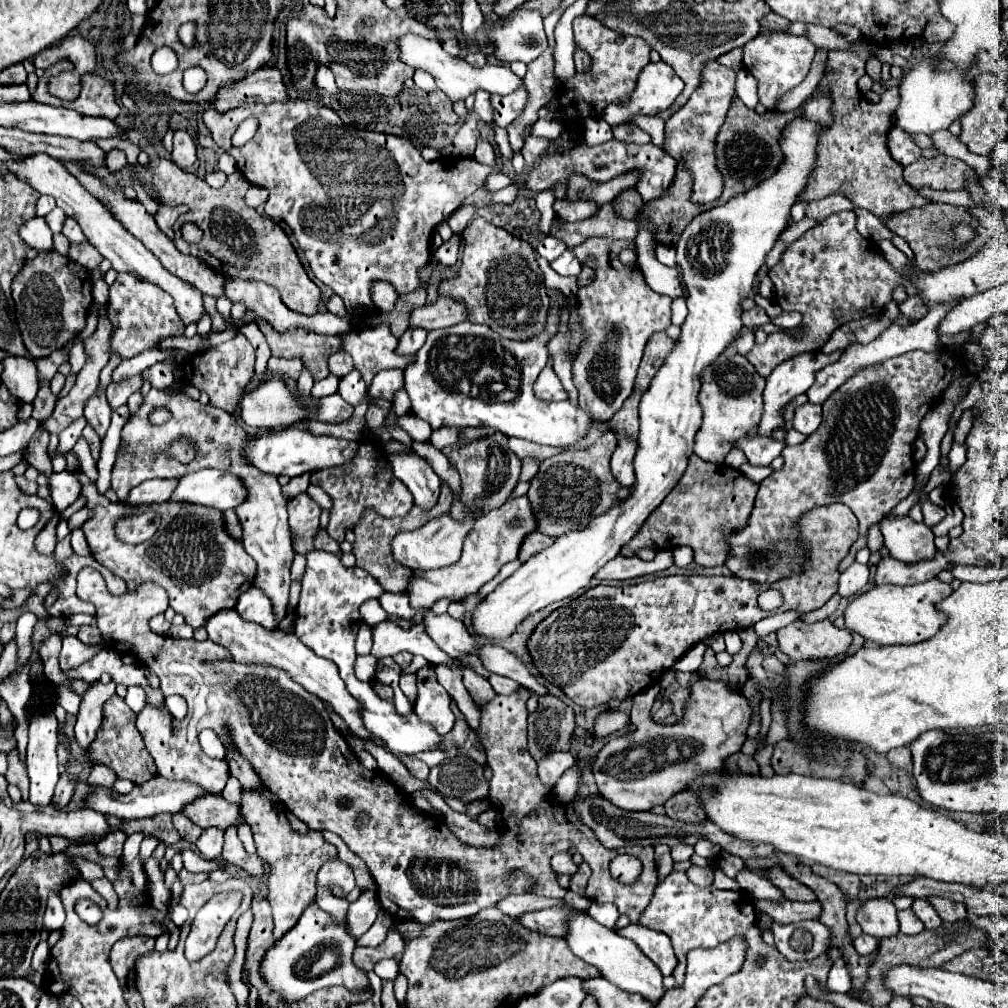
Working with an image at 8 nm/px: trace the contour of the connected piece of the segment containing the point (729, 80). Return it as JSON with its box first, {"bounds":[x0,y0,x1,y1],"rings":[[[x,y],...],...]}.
{"bounds":[666,59,736,203],"rings":[[[716,59],[706,61],[700,73],[702,79],[700,89],[696,89],[690,95],[688,103],[666,121],[666,151],[676,161],[680,159],[686,161],[686,167],[694,177],[692,201],[696,203],[712,203],[722,195],[724,189],[722,175],[716,169],[716,161],[714,161],[714,139],[734,99],[734,75],[736,73],[732,69],[720,65]]]}

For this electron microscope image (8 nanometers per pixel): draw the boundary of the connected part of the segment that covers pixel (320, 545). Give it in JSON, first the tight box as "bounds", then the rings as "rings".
{"bounds":[314,531,340,553],"rings":[[[320,531],[320,533],[316,535],[314,547],[316,547],[316,549],[322,549],[322,551],[330,551],[330,553],[338,553],[338,551],[340,551],[338,543],[336,543],[328,533],[324,533],[324,531]]]}

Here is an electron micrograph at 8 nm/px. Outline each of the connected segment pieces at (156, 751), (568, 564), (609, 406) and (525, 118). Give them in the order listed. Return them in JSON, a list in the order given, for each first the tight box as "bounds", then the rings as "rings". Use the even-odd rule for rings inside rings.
[{"bounds":[77,567,656,923],"rings":[[[84,567],[77,576],[77,596],[90,601],[96,607],[96,621],[98,629],[102,631],[104,639],[112,649],[118,653],[128,653],[142,661],[142,665],[150,667],[160,677],[160,687],[164,693],[176,693],[182,695],[188,701],[188,715],[182,720],[172,717],[168,709],[156,709],[146,704],[137,715],[136,726],[146,743],[148,753],[152,755],[158,775],[174,781],[192,781],[202,785],[204,789],[220,794],[229,777],[229,766],[225,759],[208,757],[200,743],[198,733],[202,729],[214,729],[220,739],[228,739],[236,749],[244,753],[244,757],[250,761],[254,771],[260,775],[262,783],[282,799],[286,809],[294,813],[300,821],[304,821],[314,831],[332,831],[344,839],[344,843],[350,847],[352,853],[362,857],[366,867],[370,869],[372,877],[378,885],[378,897],[382,909],[390,917],[408,917],[416,919],[420,923],[432,923],[434,919],[462,919],[472,917],[478,911],[496,905],[500,899],[504,899],[510,893],[536,893],[544,897],[561,899],[566,894],[556,881],[555,871],[550,865],[552,855],[566,851],[568,847],[576,847],[578,853],[584,857],[584,861],[592,867],[592,877],[586,887],[586,897],[596,903],[614,903],[622,915],[630,919],[630,923],[638,923],[640,915],[644,913],[644,907],[648,907],[652,899],[652,891],[656,887],[656,863],[654,863],[654,847],[652,846],[627,846],[618,849],[606,849],[598,843],[592,831],[584,827],[574,813],[576,799],[584,799],[588,795],[600,795],[592,769],[586,761],[576,761],[576,769],[582,771],[582,781],[578,787],[578,793],[568,803],[556,803],[552,799],[552,791],[540,783],[536,775],[536,761],[530,757],[526,747],[526,699],[530,697],[530,691],[524,687],[518,687],[512,695],[494,697],[490,703],[482,707],[482,719],[478,727],[478,737],[482,745],[486,747],[488,765],[494,771],[494,777],[490,779],[490,801],[494,803],[494,809],[500,813],[498,823],[498,845],[492,849],[472,847],[462,841],[446,827],[446,823],[424,815],[412,807],[408,807],[408,797],[404,791],[400,791],[392,781],[378,769],[366,769],[348,749],[346,739],[334,729],[330,715],[316,699],[316,695],[304,691],[298,683],[294,683],[284,671],[274,667],[262,667],[262,665],[240,665],[230,659],[230,653],[216,645],[213,641],[182,641],[172,637],[162,637],[152,633],[148,621],[154,615],[163,613],[169,606],[168,593],[154,583],[144,583],[142,587],[136,587],[134,591],[126,591],[124,595],[112,595],[104,583],[104,579],[98,571]],[[348,797],[350,805],[340,807],[338,799]],[[360,815],[368,815],[368,823],[358,823]],[[618,855],[634,855],[642,861],[642,865],[652,865],[652,869],[644,869],[636,883],[628,885],[624,889],[624,883],[616,881],[610,875],[610,861]]]},{"bounds":[474,95,832,639],"rings":[[[816,95],[816,99],[808,97],[804,105],[804,117],[796,119],[796,123],[790,123],[784,129],[782,135],[782,151],[784,151],[784,163],[772,175],[770,179],[762,181],[754,189],[734,195],[728,203],[718,205],[706,213],[700,213],[692,219],[692,223],[686,227],[686,231],[680,235],[680,241],[676,245],[676,259],[678,267],[682,271],[682,281],[686,283],[688,291],[688,317],[682,325],[680,341],[674,343],[672,353],[668,355],[666,363],[660,367],[656,377],[652,379],[648,391],[642,395],[640,401],[640,435],[638,435],[638,451],[634,455],[634,477],[636,481],[630,487],[630,495],[626,501],[620,501],[608,513],[596,517],[590,521],[588,527],[580,531],[568,531],[562,537],[554,541],[552,547],[540,551],[538,555],[530,557],[512,577],[502,581],[474,611],[474,629],[478,635],[486,639],[506,639],[514,633],[514,629],[520,625],[522,619],[532,615],[538,609],[544,609],[550,603],[562,601],[578,593],[580,589],[588,587],[592,577],[600,567],[604,567],[610,559],[614,559],[620,549],[640,531],[648,515],[666,499],[666,495],[676,487],[680,477],[686,471],[688,457],[692,455],[694,447],[694,435],[702,425],[702,407],[698,403],[698,391],[700,391],[700,377],[698,373],[708,367],[740,333],[742,329],[742,309],[740,301],[750,297],[754,293],[754,277],[758,269],[764,265],[766,253],[774,247],[780,231],[790,219],[790,207],[798,201],[798,195],[804,191],[804,185],[808,181],[808,175],[816,161],[816,143],[820,129],[826,127],[832,121],[830,115],[832,101],[826,95]]]},{"bounds":[572,237,672,419],"rings":[[[591,237],[576,247],[572,247],[572,253],[578,257],[580,263],[590,261],[588,265],[596,273],[596,281],[590,287],[584,287],[578,291],[578,315],[580,315],[580,325],[590,333],[588,339],[582,343],[576,359],[572,361],[572,373],[574,373],[574,385],[578,389],[578,403],[582,409],[592,413],[598,419],[610,419],[622,403],[630,397],[632,387],[634,387],[634,377],[644,353],[644,345],[650,339],[654,331],[664,331],[672,321],[670,321],[670,305],[672,299],[666,295],[660,295],[648,287],[644,281],[644,275],[638,267],[638,263],[624,265],[618,261],[610,252],[620,252],[623,248],[635,247],[634,241],[613,240],[604,237]]]},{"bounds":[506,48,555,151],"rings":[[[547,48],[538,59],[527,65],[526,75],[523,79],[524,86],[528,92],[528,103],[524,113],[506,129],[510,137],[510,145],[514,151],[522,149],[524,145],[524,131],[528,125],[536,123],[538,109],[544,107],[555,93],[553,57],[554,51]],[[552,81],[552,83],[550,83]]]}]

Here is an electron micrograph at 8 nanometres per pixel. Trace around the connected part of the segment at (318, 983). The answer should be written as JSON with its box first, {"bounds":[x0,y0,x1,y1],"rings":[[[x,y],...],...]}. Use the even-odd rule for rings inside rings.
{"bounds":[262,905,370,1001],"rings":[[[312,905],[312,907],[308,907],[304,911],[304,915],[296,923],[296,927],[292,927],[264,955],[262,977],[266,979],[270,989],[274,989],[274,991],[278,991],[282,995],[284,1001],[298,1001],[298,999],[310,995],[312,991],[318,991],[318,989],[324,989],[324,987],[334,987],[334,985],[348,987],[348,991],[352,991],[352,993],[366,991],[370,983],[368,983],[366,971],[356,967],[354,961],[352,961],[354,949],[356,949],[356,939],[348,933],[346,921],[344,919],[336,921],[336,919],[332,919],[332,915],[328,915],[326,911],[316,909]],[[324,949],[332,949],[332,951],[338,953],[340,963],[334,969],[326,969],[326,971],[318,969],[316,963],[320,961]]]}

